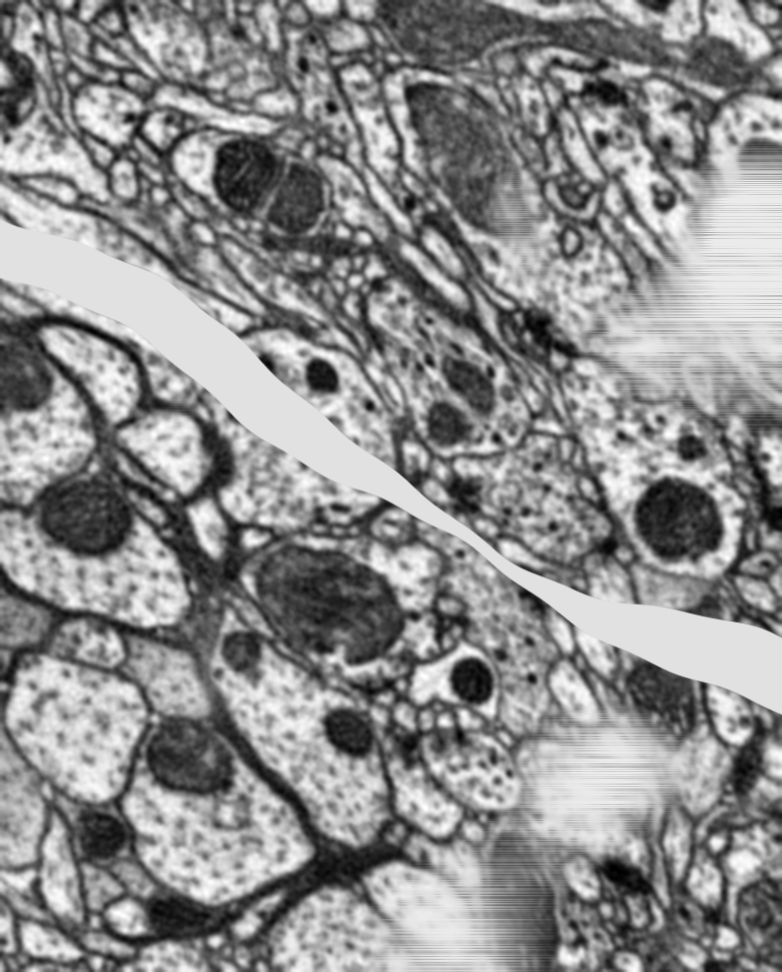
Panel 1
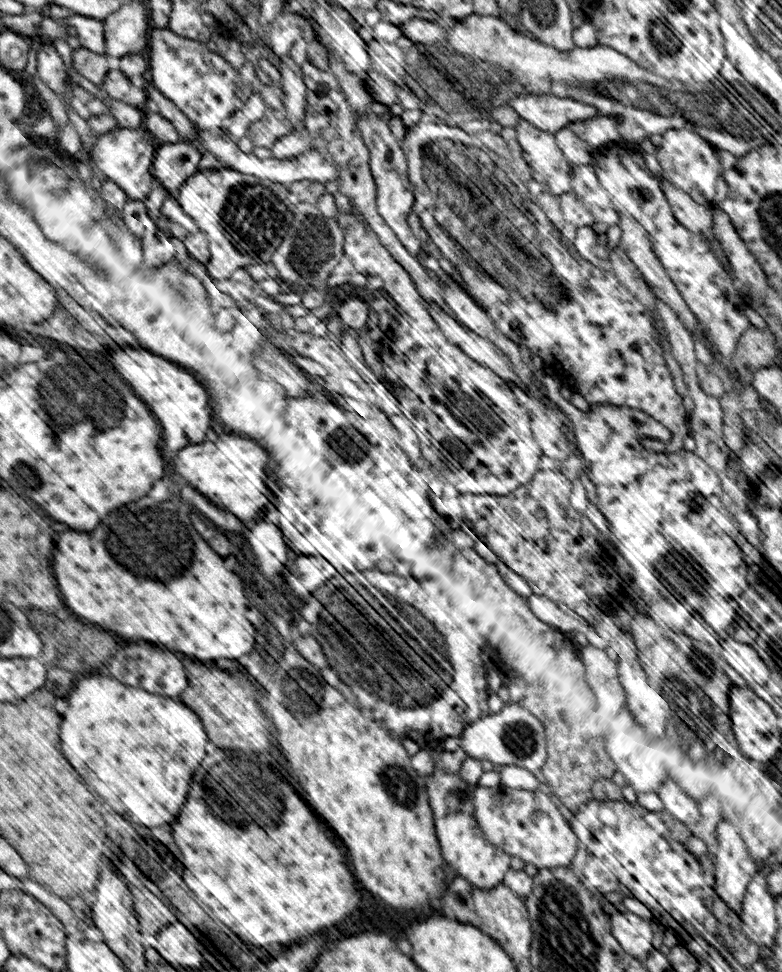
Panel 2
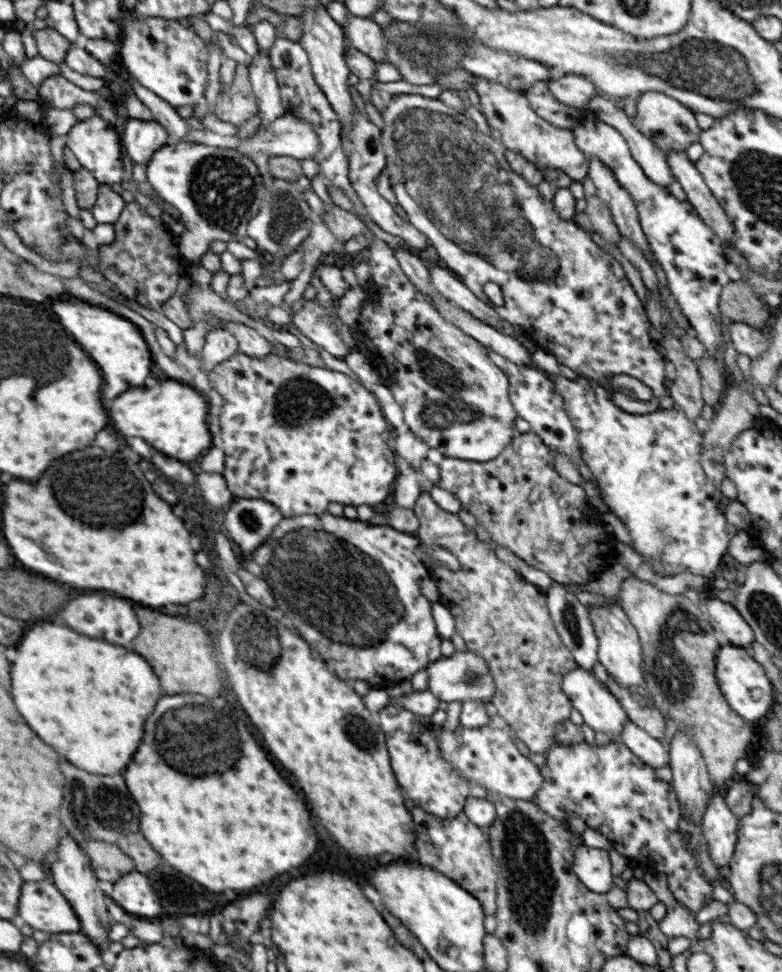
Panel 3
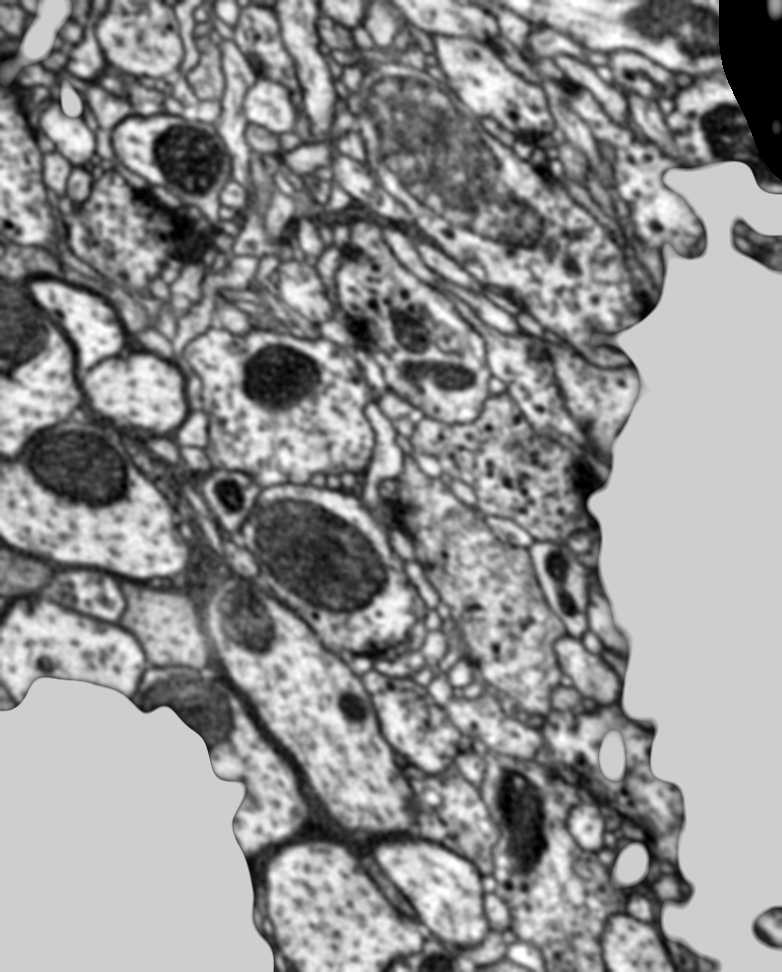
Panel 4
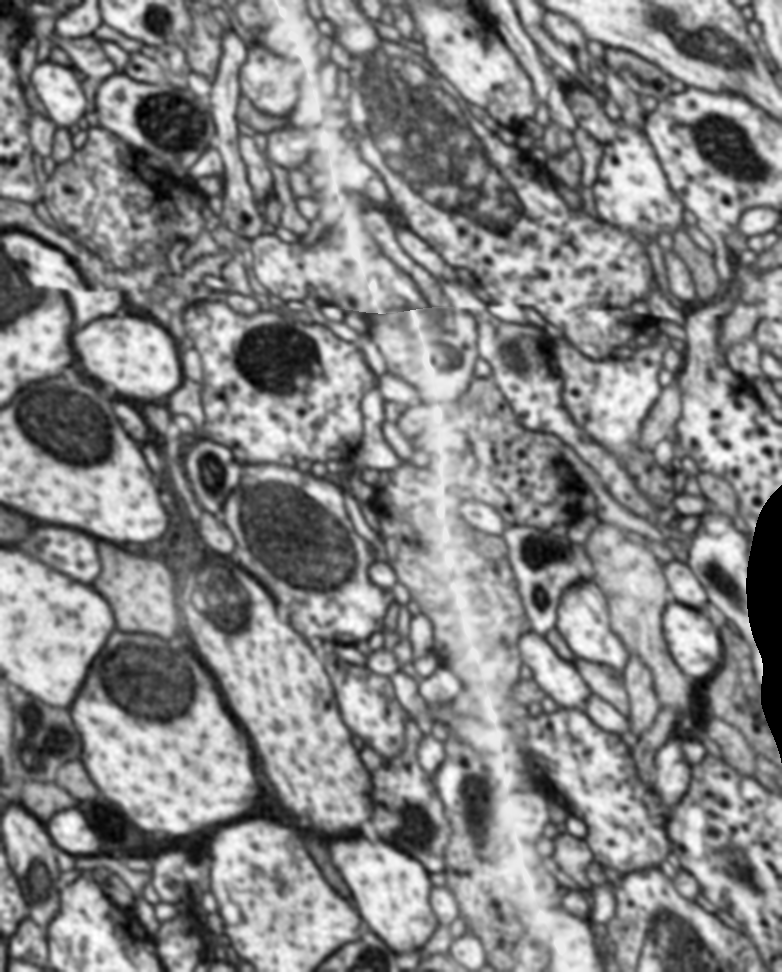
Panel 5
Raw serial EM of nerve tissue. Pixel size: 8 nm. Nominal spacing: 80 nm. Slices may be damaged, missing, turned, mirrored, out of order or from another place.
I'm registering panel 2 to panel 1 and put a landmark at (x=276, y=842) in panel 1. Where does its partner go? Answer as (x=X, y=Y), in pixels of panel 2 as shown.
(x=324, y=887)

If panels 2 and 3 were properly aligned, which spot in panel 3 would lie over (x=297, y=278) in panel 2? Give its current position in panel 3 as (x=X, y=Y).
(x=273, y=252)

